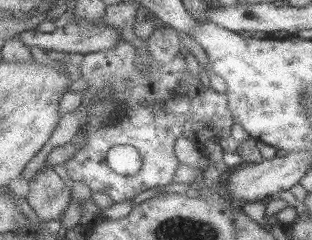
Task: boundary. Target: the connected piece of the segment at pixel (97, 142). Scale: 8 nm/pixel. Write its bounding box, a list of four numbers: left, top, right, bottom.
[65,39,234,203]

